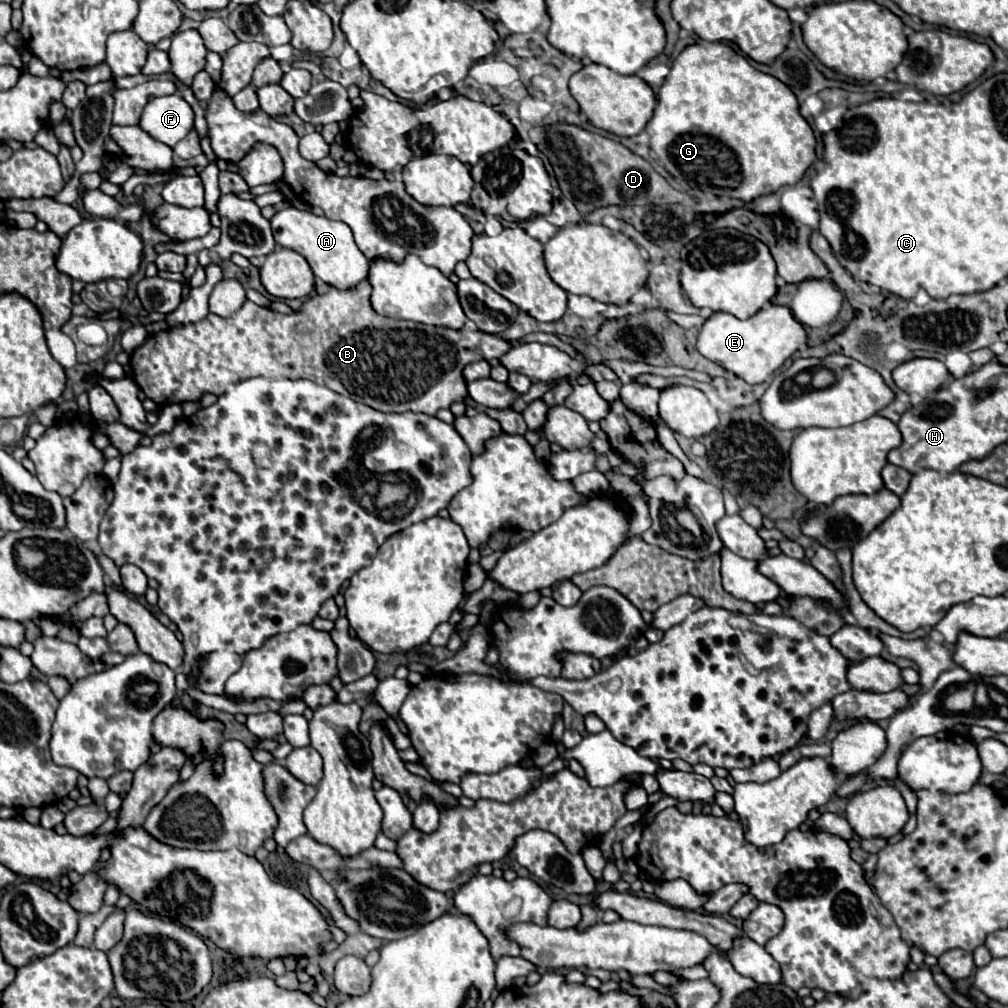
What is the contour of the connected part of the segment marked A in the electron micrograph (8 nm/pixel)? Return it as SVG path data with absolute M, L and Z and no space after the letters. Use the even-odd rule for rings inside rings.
M291 207L291 209L281 209L273 215L271 229L273 229L275 243L301 253L311 265L315 277L319 277L321 281L337 289L345 289L367 279L369 261L355 245L353 233L343 221L333 221L327 219L325 215L315 215L311 211L301 211Z

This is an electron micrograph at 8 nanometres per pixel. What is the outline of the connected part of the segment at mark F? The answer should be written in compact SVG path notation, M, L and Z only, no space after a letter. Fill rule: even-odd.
M181 95L151 99L141 115L139 127L153 139L175 147L193 127L193 109Z

